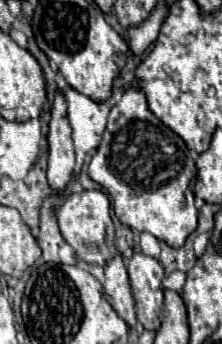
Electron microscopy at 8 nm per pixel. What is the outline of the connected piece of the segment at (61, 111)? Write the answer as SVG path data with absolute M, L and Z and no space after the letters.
M62 88L56 90L50 120L50 158L48 158L48 182L54 192L62 192L74 172L74 144L70 134L70 120L66 110L66 96Z

